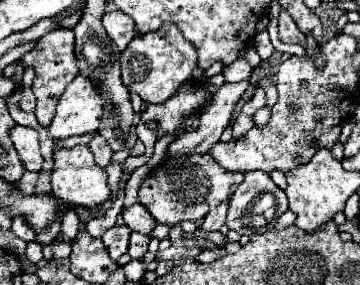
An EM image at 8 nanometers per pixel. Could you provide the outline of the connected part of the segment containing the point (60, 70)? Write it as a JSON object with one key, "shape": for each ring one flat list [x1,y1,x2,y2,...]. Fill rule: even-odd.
{"shape":[[63,27,61,29,55,29,55,31,47,33,43,39,39,39,35,43,35,47,25,57,21,57,17,61,23,67,33,67,33,71,35,71,31,91,37,97,35,117,41,123,41,127,47,127,51,123,51,117,55,113,55,105,57,105,59,97,63,95,63,91,69,85,69,81,75,79,77,73,79,73,79,67,77,67,75,55,73,55,73,41,75,39,73,39,73,31,71,29,63,29]]}

